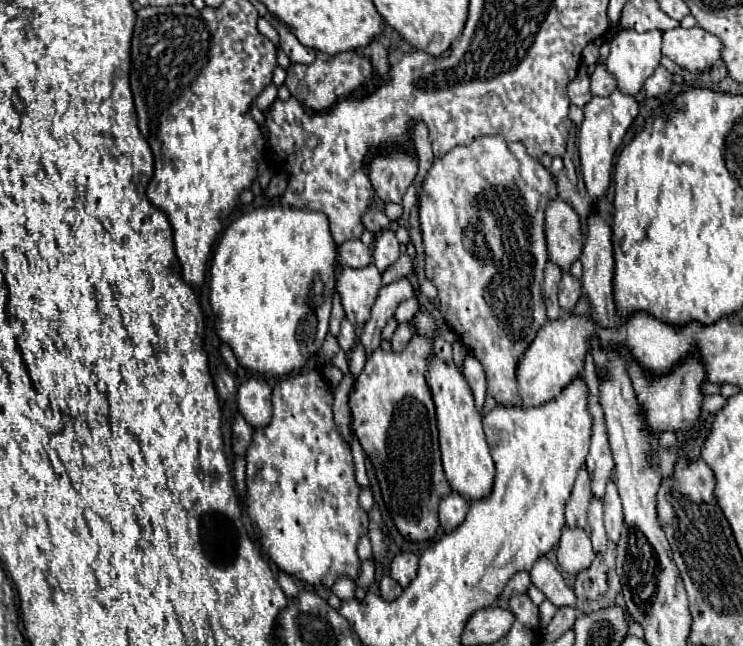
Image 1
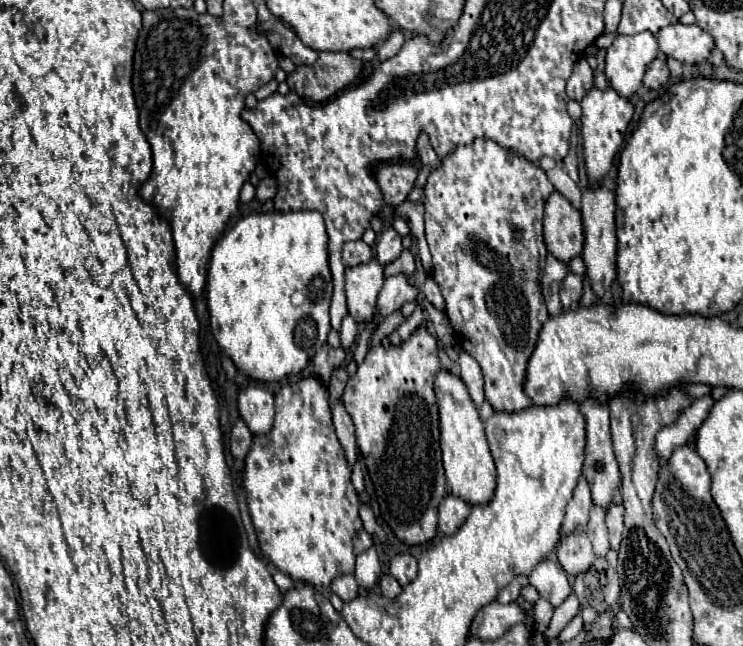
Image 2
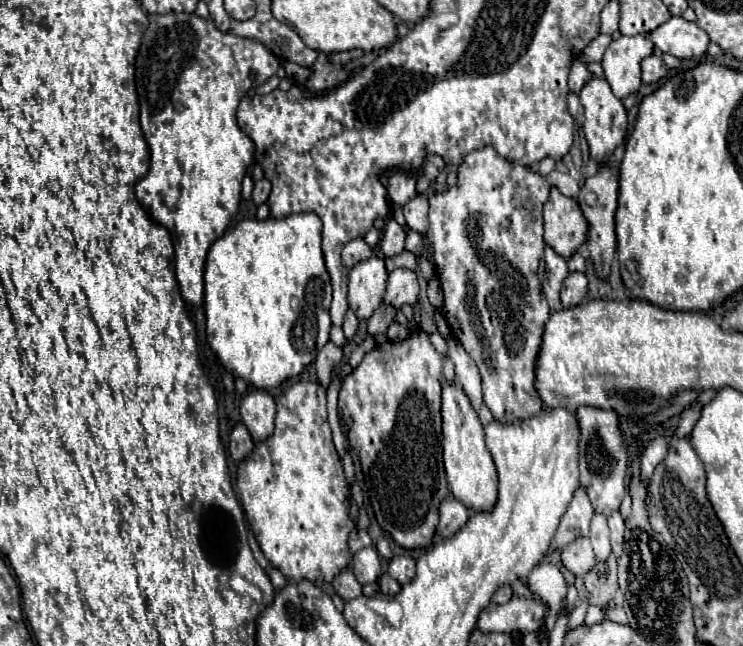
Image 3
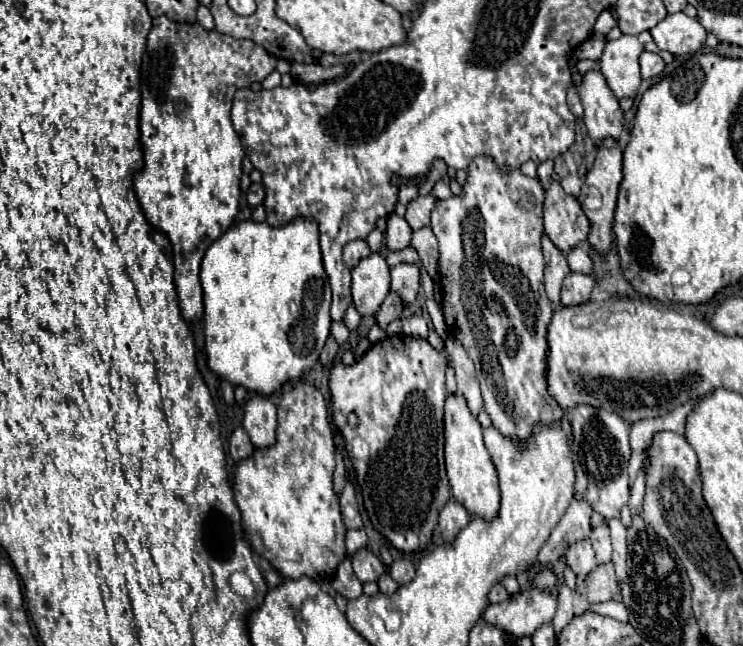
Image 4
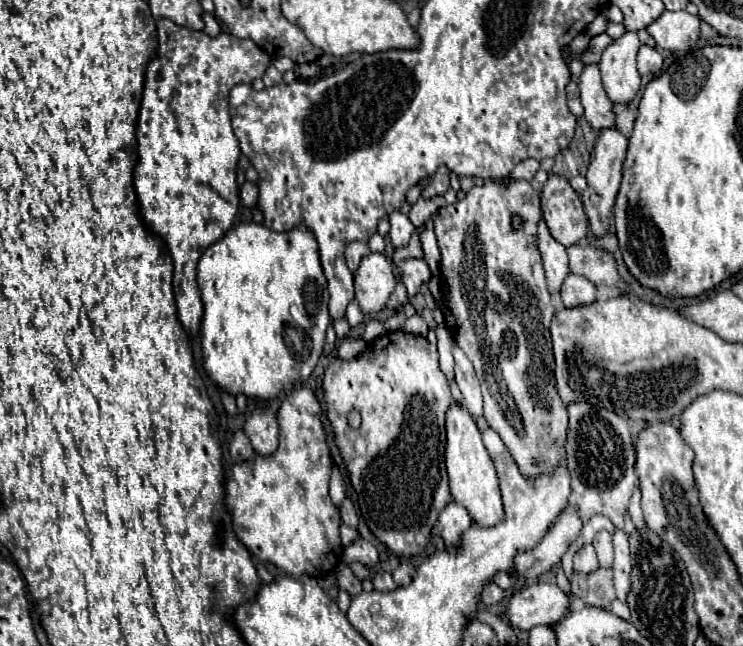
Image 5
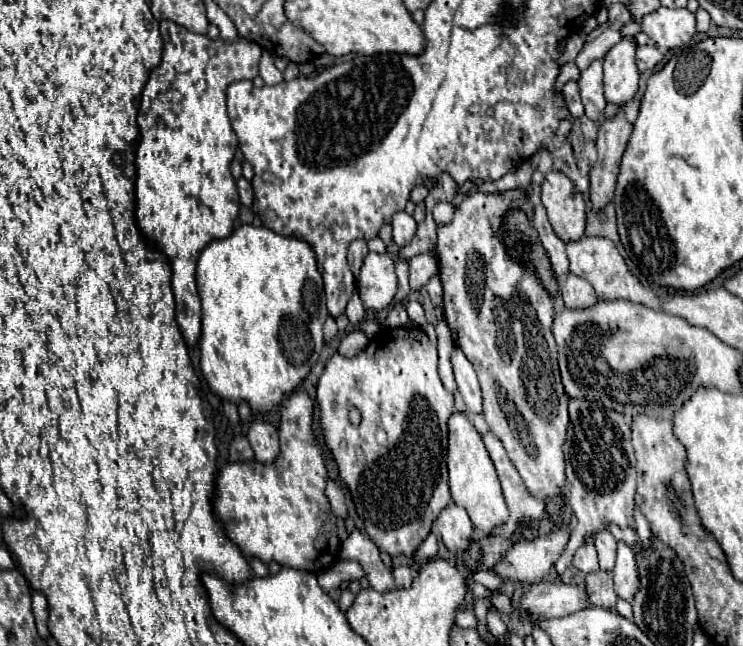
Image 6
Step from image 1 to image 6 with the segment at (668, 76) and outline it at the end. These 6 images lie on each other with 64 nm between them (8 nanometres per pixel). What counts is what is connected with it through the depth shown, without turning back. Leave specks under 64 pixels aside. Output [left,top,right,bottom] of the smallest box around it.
[636,46,662,72]

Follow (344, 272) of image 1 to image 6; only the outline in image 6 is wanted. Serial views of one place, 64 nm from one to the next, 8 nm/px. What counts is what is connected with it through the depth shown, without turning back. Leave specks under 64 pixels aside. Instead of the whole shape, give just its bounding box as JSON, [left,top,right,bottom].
[356,252,398,310]

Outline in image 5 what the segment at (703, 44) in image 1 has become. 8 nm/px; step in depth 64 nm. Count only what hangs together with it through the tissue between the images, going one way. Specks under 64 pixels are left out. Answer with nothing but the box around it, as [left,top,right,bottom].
[646,10,700,50]

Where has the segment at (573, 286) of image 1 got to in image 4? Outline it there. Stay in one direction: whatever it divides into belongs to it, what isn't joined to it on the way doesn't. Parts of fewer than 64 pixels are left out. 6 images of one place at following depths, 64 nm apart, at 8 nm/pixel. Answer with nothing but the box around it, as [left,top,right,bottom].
[562,274,594,306]

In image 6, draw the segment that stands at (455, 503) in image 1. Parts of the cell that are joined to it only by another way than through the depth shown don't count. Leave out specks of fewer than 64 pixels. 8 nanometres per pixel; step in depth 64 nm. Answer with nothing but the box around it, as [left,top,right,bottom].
[436,502,472,556]

